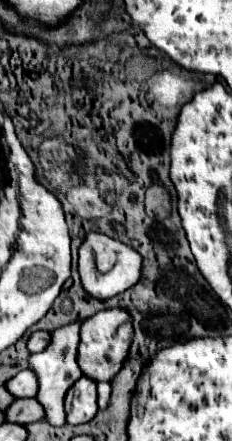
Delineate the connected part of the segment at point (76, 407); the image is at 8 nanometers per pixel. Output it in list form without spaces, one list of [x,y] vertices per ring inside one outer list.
[[[80,377],[66,393],[64,411],[66,411],[66,423],[70,425],[88,423],[98,411],[96,383],[88,377]]]

